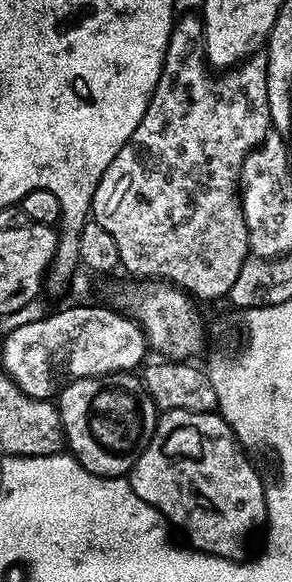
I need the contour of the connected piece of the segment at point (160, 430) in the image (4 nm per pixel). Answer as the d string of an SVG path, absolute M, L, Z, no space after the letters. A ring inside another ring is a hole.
M162 411L158 415L151 442L133 463L127 479L143 502L159 510L176 531L178 528L187 539L193 540L189 542L196 551L209 556L221 556L225 560L241 560L248 553L245 551L256 538L257 531L259 536L267 524L266 485L261 484L260 474L253 469L252 462L245 455L246 449L237 440L231 426L216 411Z

